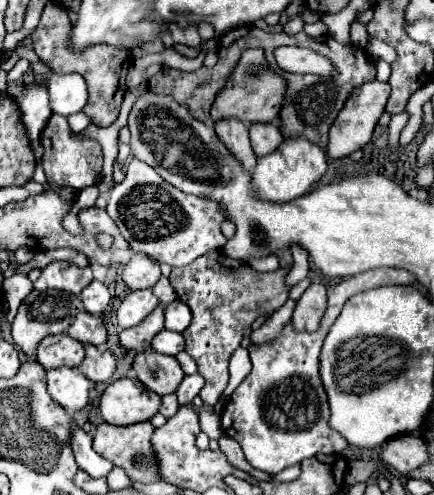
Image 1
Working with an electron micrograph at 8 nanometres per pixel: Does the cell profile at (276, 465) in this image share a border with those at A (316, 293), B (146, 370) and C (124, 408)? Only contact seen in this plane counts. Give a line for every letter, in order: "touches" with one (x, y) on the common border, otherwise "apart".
A: touches (319, 319)
B: apart
C: apart

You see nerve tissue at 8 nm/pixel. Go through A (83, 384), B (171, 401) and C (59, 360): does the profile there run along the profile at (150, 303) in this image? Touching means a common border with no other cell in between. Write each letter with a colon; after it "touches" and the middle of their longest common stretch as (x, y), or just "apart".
A: apart
B: apart
C: apart

